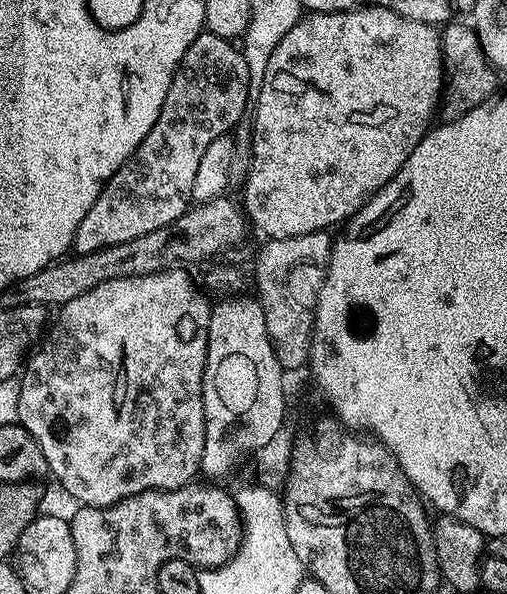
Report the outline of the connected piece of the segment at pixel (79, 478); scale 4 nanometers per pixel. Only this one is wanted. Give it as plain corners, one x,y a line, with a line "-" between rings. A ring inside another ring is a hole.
185,267
176,269
164,269
158,273
151,275
139,275
138,277
124,277
123,279
107,279
103,283
99,283
99,287
91,287
90,290
84,291
75,299
62,304
56,310
57,318
52,318
51,324
48,326
47,332
40,338
39,344
28,354
27,360
24,362
23,368
19,373
21,386
19,387
19,411
17,412
17,421
27,430
35,439
35,443
39,443
39,451
43,451
43,459
45,460
46,470
74,497
78,502
78,506
84,507
107,507
119,503
123,499
127,499
131,495
139,495
148,489
178,489
184,485
190,484
198,476
201,468
201,460
203,459
203,439
205,438
205,412
203,411
203,371
205,370
205,360
207,359
207,339
209,338
209,320
213,314
211,301
204,297
206,294
199,288
195,282
189,278
190,270

